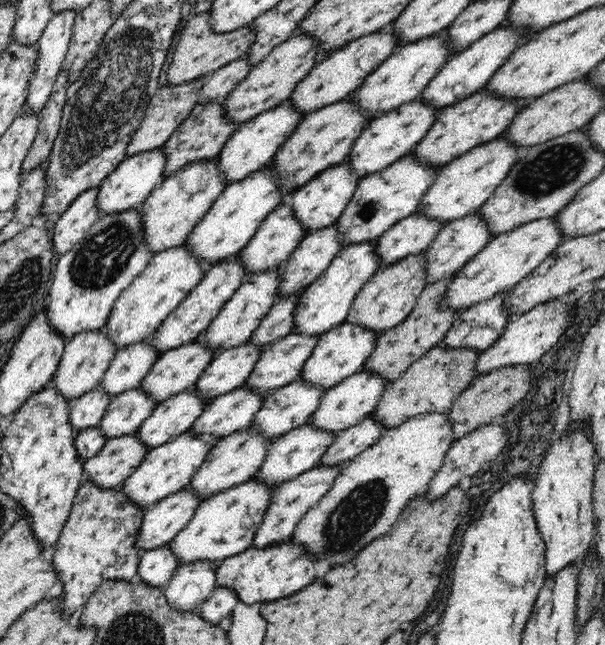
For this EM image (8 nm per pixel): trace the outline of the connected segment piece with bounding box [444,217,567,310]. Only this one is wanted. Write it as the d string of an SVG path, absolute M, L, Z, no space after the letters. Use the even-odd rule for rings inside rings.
M555 217L540 218L514 230L496 234L484 250L456 272L444 303L456 310L463 310L467 306L484 302L499 292L512 289L548 259L566 238Z

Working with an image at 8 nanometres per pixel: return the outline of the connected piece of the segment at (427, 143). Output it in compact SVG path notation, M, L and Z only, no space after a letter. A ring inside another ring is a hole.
M484 88L464 100L444 107L438 114L434 126L428 130L428 134L414 148L414 155L418 159L424 159L436 167L444 166L456 157L462 156L475 146L484 144L497 136L504 135L505 131L514 122L527 101L514 99L514 97L502 97Z

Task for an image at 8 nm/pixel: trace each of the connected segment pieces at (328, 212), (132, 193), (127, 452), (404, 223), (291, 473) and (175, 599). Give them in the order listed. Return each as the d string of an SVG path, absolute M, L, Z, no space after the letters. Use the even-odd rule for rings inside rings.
M346 160L319 172L304 186L295 191L295 194L288 201L295 210L295 216L305 225L308 234L314 232L314 230L320 230L320 228L337 223L348 204L352 201L360 179L360 175L354 173L350 160Z
M164 147L147 150L124 159L101 183L99 208L101 214L114 214L141 206L148 196L165 179L166 149Z
M137 431L110 437L96 456L86 460L84 472L100 487L122 486L140 467L150 449Z
M418 211L392 225L376 239L381 257L380 267L426 251L444 226L445 222Z
M311 421L306 422L275 439L272 446L268 448L268 456L264 458L264 465L254 477L274 486L296 478L303 472L319 466L328 448L334 444L334 440L336 440L336 432L318 427Z
M212 559L181 564L164 586L168 603L182 611L198 609L217 587L217 567L218 562Z

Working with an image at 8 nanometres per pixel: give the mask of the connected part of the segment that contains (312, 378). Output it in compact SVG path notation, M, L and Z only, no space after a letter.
M342 322L340 326L331 328L319 336L318 346L304 364L300 376L314 385L320 385L324 387L324 390L328 390L342 382L344 378L364 369L364 364L376 348L377 338L378 332L368 329L368 327L352 322Z

